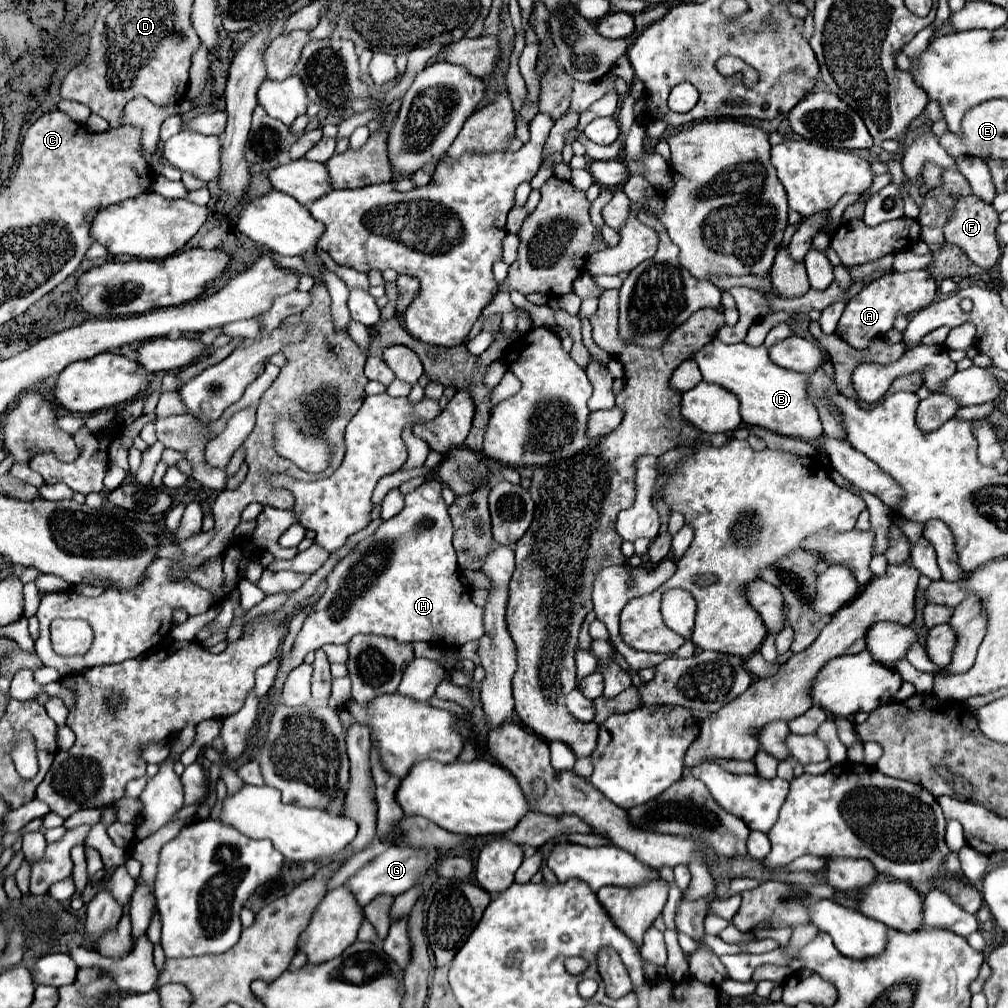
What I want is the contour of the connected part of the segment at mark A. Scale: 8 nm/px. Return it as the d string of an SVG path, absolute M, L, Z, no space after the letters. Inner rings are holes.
M928 269L906 271L906 273L894 271L888 275L882 275L880 279L866 285L856 297L852 297L850 303L846 303L844 313L836 327L836 335L840 335L840 339L844 339L848 345L862 351L866 349L866 345L870 345L874 337L884 337L892 329L898 313L904 313L906 317L910 317L912 313L930 305L932 299L936 297L936 289L938 289L936 281Z

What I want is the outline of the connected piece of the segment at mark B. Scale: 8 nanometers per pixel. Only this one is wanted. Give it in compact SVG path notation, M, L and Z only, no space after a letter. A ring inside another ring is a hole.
M714 339L700 351L692 355L698 363L702 379L706 383L716 383L734 393L740 401L740 417L746 425L758 425L770 429L778 435L798 437L798 439L818 439L822 435L822 425L816 407L806 399L806 379L804 373L786 371L768 359L764 345L750 347L746 343L726 345Z

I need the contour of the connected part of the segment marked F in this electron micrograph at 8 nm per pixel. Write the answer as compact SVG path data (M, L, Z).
M968 195L962 197L956 207L954 207L954 215L950 217L950 223L944 227L944 237L948 243L958 245L978 267L982 269L992 269L1000 257L1000 245L994 237L996 227L998 227L998 213L992 209L992 205L984 203L982 199L978 199L976 195Z

